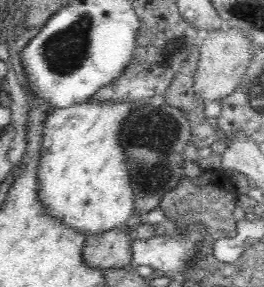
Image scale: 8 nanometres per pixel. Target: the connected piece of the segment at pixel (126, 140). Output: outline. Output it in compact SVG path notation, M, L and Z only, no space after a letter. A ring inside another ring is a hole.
M150 104L135 109L129 113L127 120L122 123L119 140L126 156L125 162L131 169L131 184L134 191L135 211L148 214L159 207L159 203L165 193L174 188L179 188L179 179L182 175L182 157L184 147L191 143L193 127L187 120L185 113L176 107L161 105L152 107Z

